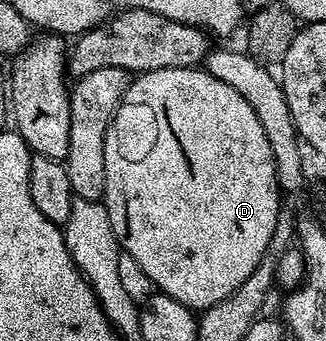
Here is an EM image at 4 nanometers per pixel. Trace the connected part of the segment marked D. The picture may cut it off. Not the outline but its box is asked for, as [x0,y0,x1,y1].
[104,66,280,313]

